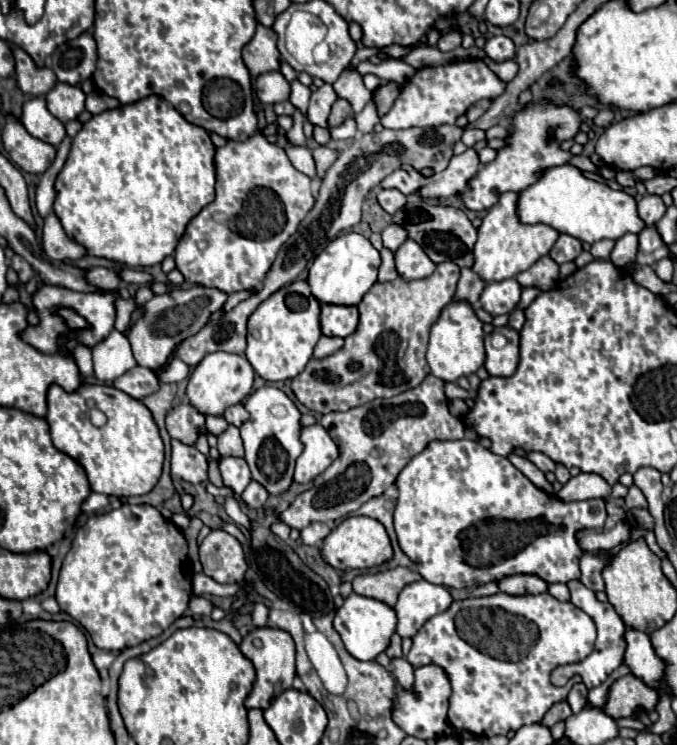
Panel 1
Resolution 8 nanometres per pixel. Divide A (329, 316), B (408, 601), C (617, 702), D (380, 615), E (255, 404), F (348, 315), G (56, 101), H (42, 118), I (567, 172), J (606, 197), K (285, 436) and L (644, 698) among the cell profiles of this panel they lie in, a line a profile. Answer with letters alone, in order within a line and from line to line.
A F
B
C L
D
E K
G
H
I J

